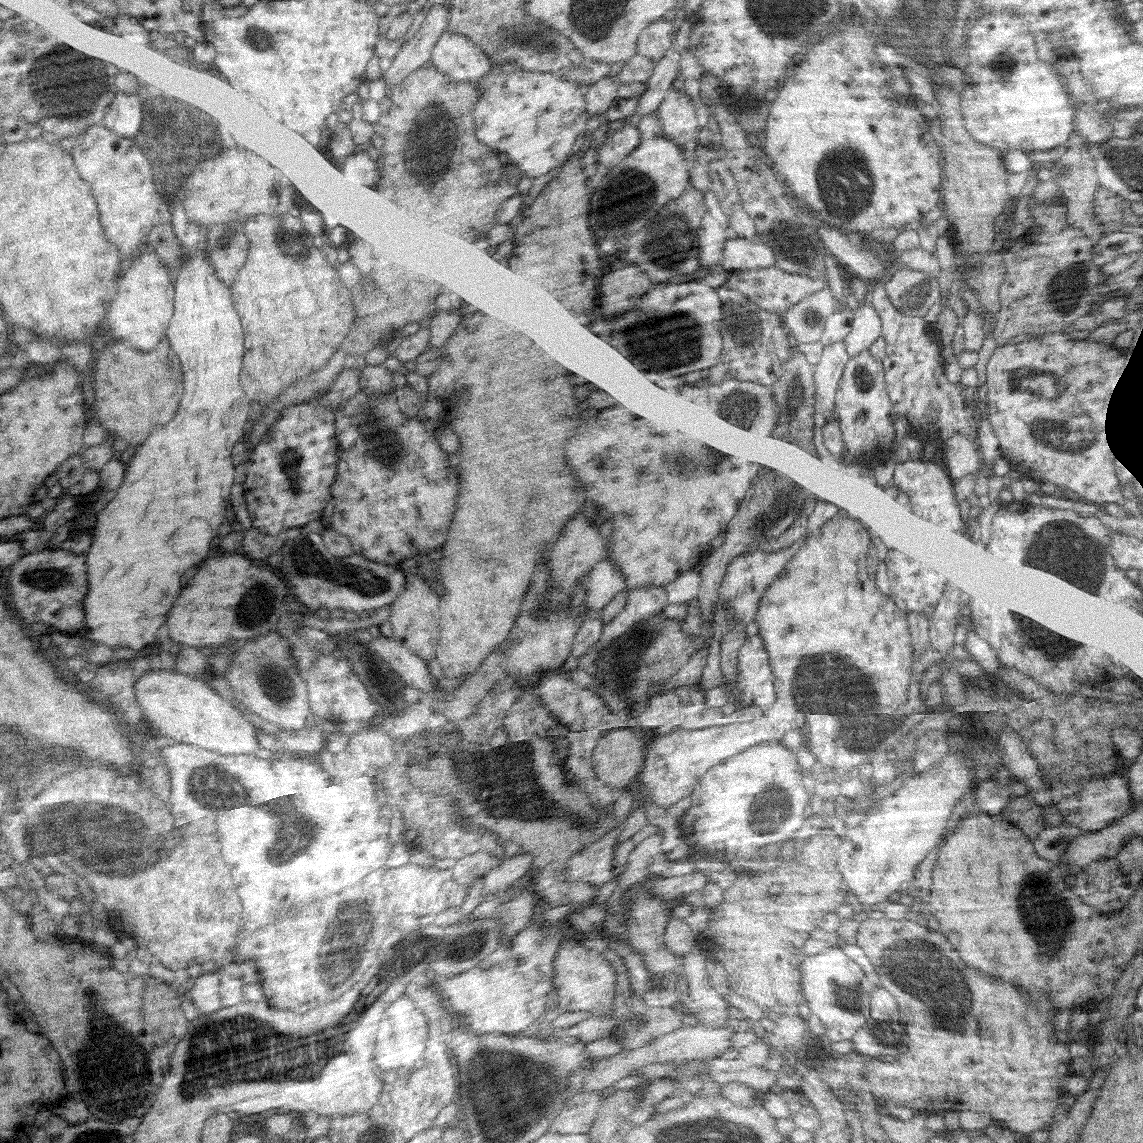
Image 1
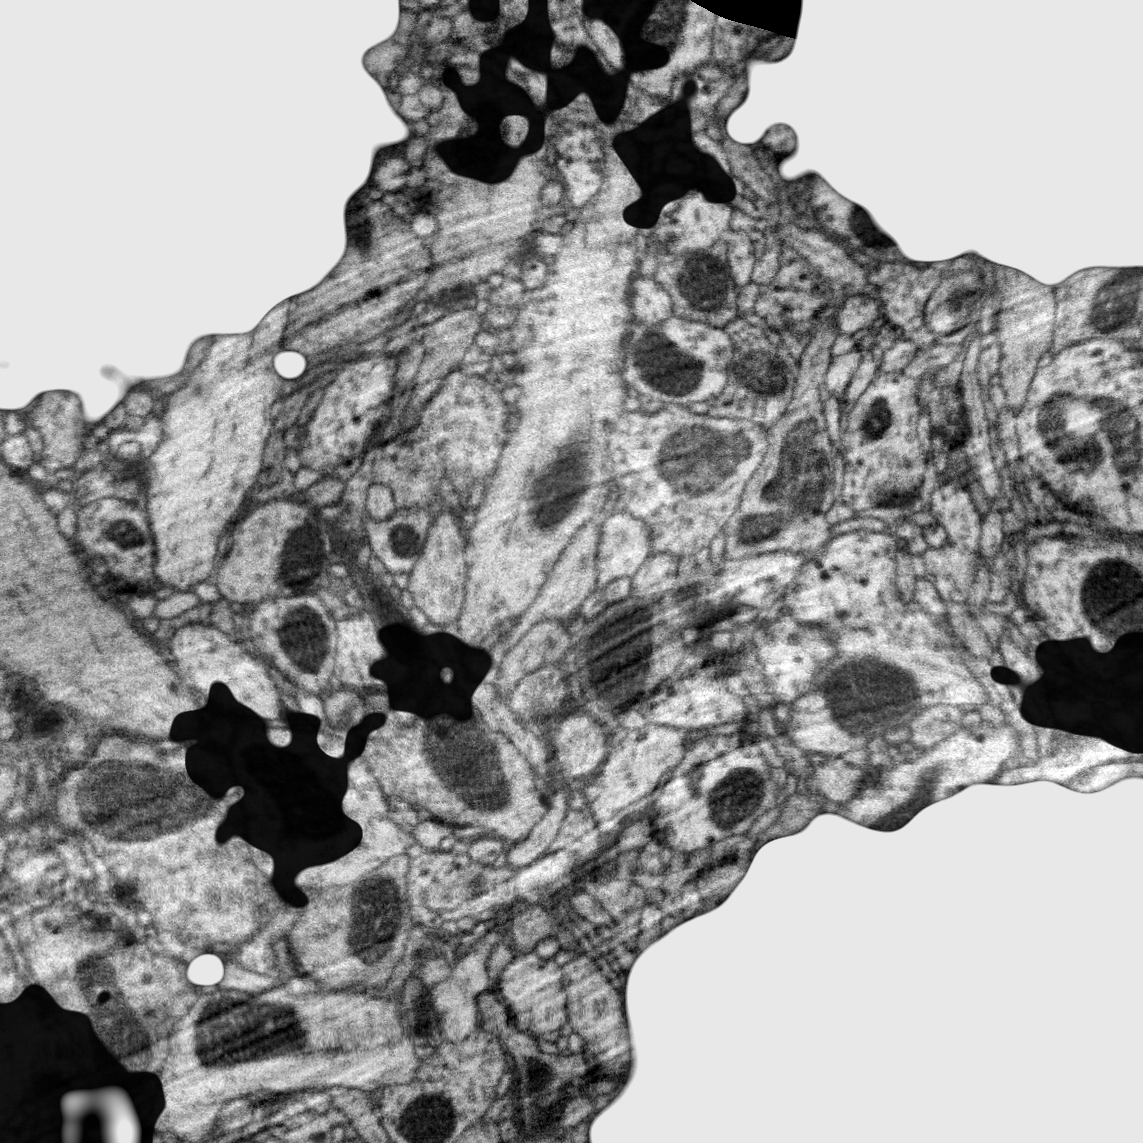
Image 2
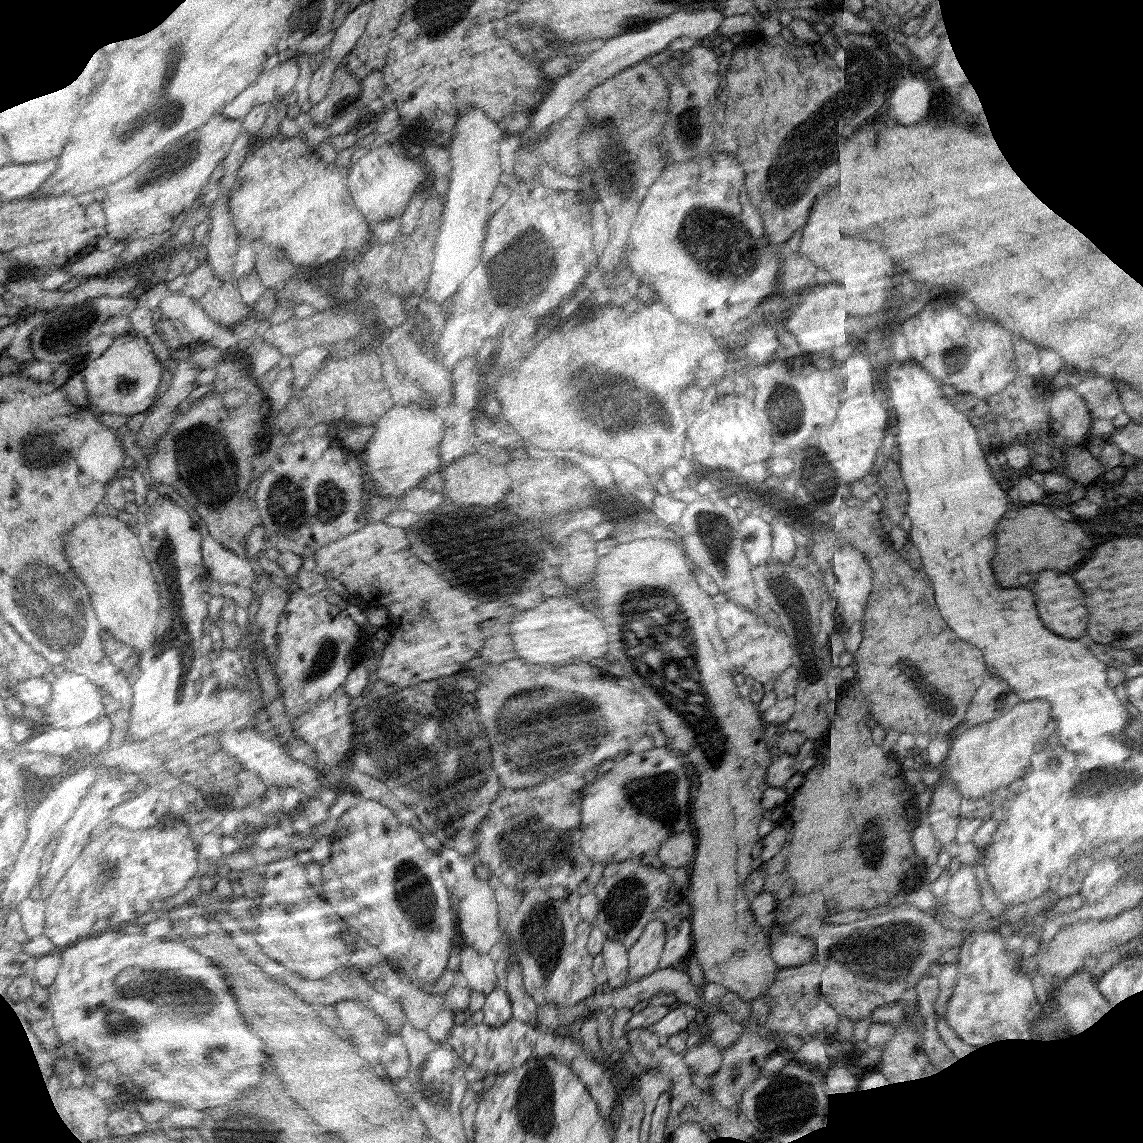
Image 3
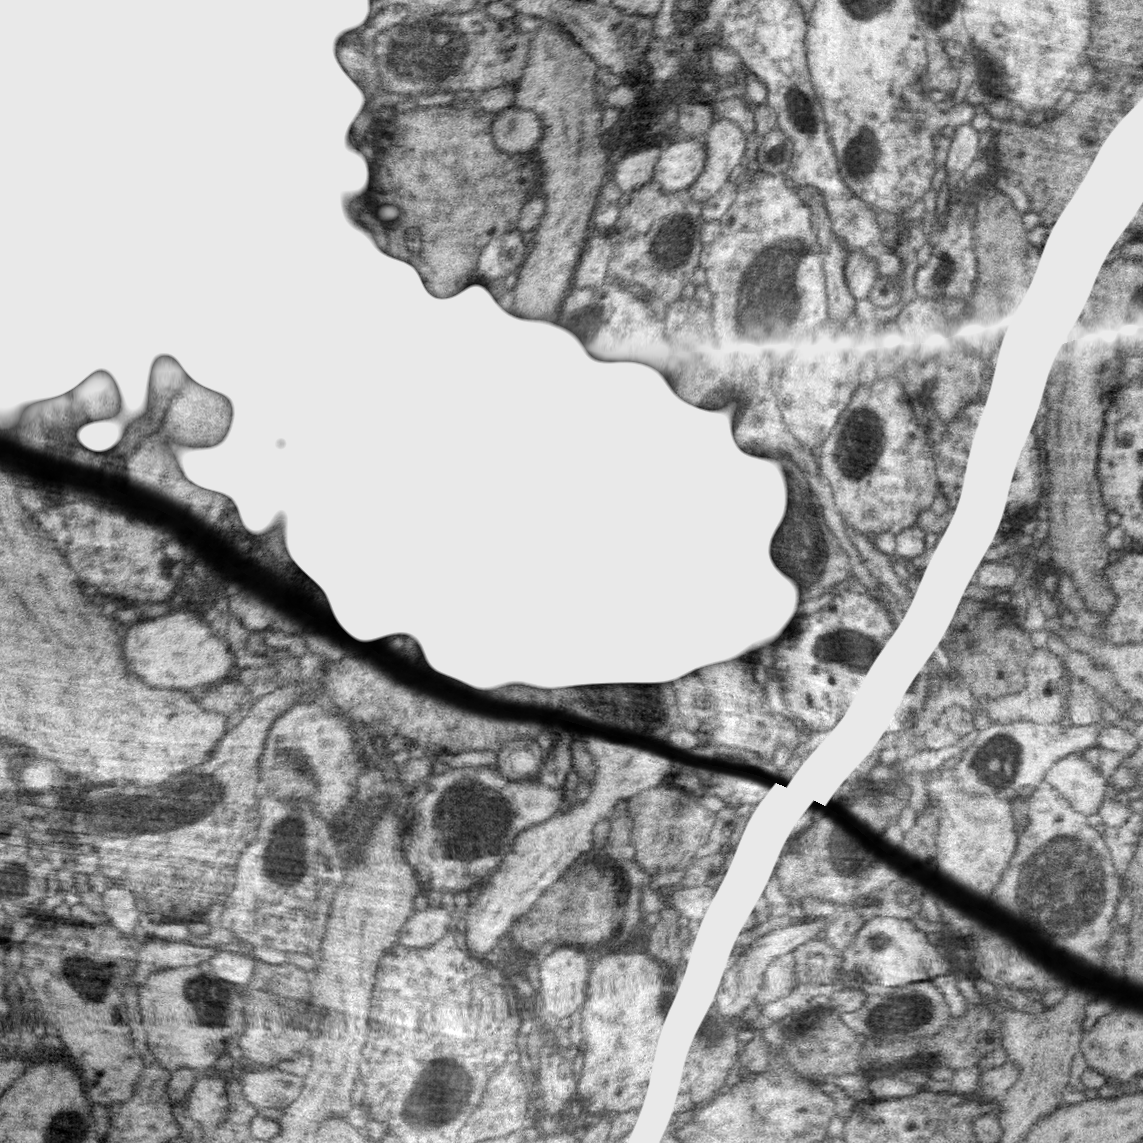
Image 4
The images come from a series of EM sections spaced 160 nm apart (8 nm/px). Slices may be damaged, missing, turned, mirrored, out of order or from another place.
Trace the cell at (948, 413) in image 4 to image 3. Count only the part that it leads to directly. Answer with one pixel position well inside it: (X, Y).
(367, 1029)

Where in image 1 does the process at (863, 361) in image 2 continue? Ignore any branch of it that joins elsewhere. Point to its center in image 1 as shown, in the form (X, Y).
(826, 380)

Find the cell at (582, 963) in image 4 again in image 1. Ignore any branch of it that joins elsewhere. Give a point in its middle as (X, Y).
(503, 991)

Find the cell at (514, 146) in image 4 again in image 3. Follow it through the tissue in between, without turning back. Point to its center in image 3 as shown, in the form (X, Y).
(789, 950)

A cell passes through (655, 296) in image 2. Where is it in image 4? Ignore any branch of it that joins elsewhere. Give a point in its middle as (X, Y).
(591, 268)

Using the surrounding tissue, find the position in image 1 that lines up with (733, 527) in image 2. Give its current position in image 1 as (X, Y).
(725, 532)

